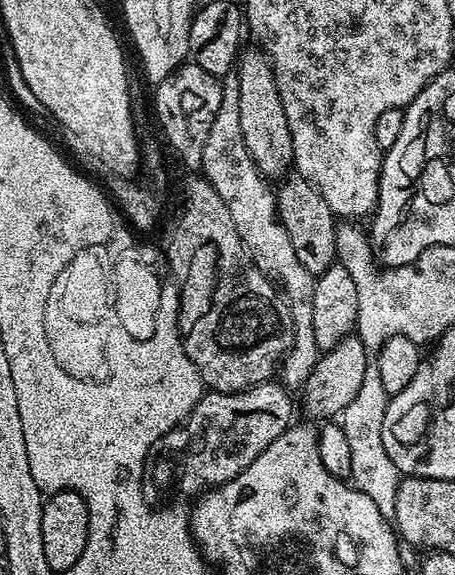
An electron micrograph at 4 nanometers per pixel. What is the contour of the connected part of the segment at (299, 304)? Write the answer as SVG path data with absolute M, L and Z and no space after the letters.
M237 71L221 77L220 83L220 110L216 110L208 138L204 138L204 154L200 159L201 175L214 187L216 194L220 194L224 206L228 206L228 214L232 214L232 222L236 222L236 230L250 257L254 259L255 266L275 285L280 286L290 305L290 317L294 323L294 347L286 353L286 359L280 365L280 380L287 389L301 389L309 384L310 375L320 355L316 346L316 334L312 330L312 298L316 278L303 266L300 258L296 258L292 238L288 238L288 230L284 230L278 221L278 202L271 181L263 176L256 162L252 162L252 154L244 144L244 133L240 127L240 82Z

